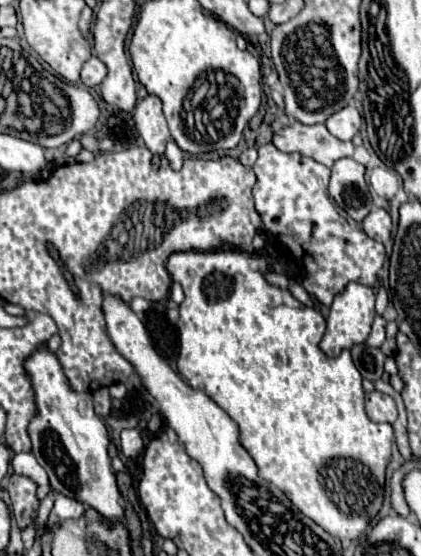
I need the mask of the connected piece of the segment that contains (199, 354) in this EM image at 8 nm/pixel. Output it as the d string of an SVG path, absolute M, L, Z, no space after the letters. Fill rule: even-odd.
M209 251L209 253L173 253L167 261L167 271L171 273L173 281L181 283L185 291L185 301L179 307L179 320L177 329L179 334L179 354L177 359L177 372L193 389L205 391L237 425L241 431L241 443L253 457L253 461L259 467L259 475L279 487L289 501L303 511L311 521L315 521L319 527L323 527L329 535L335 539L359 539L363 537L363 531L371 523L371 519L379 513L385 497L385 469L391 461L391 445L393 445L393 427L391 425L379 425L373 423L363 407L363 387L361 387L361 375L357 367L353 365L351 353L343 351L339 357L329 359L319 349L319 341L325 333L325 319L319 311L305 307L299 303L289 291L283 291L275 285L269 285L265 281L265 273L273 259L269 257L251 257L247 251Z

